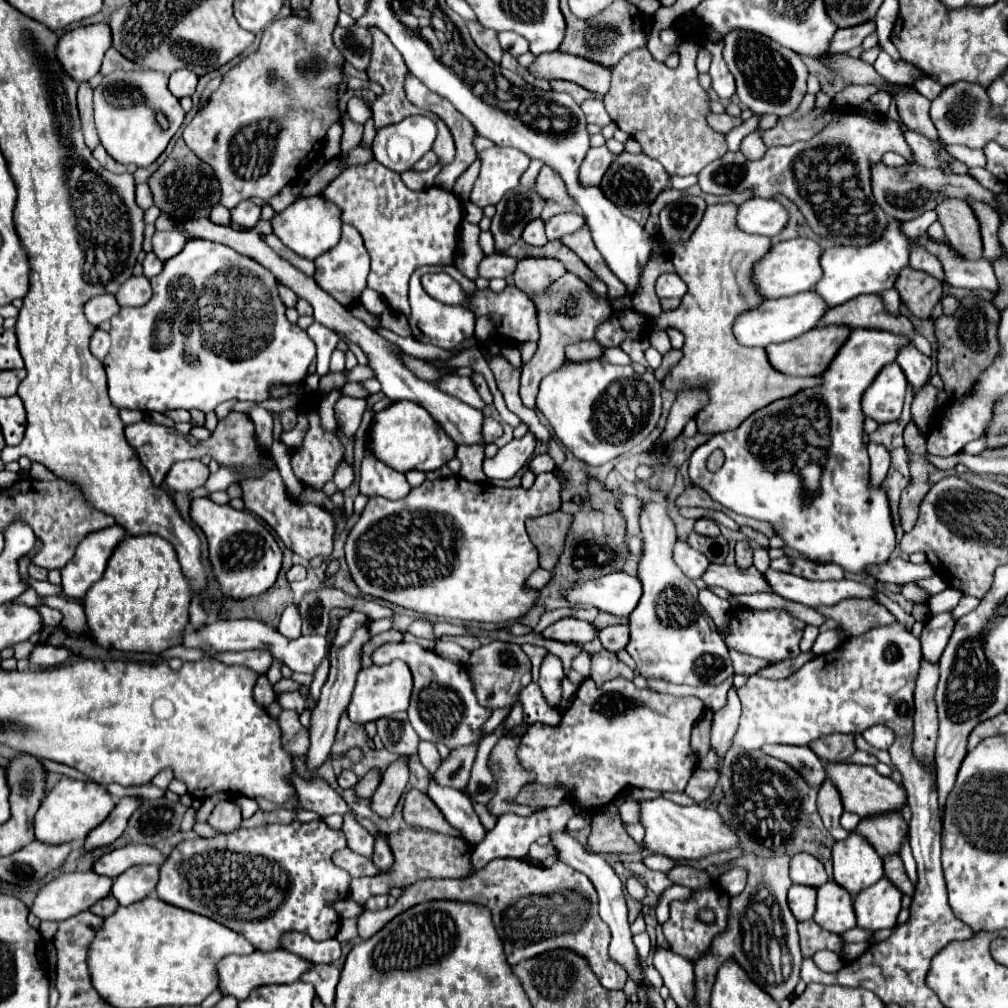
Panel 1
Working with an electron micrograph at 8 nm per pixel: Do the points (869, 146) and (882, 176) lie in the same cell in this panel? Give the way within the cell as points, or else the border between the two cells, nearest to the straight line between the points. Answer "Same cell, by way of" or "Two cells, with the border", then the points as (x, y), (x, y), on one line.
Two cells, with the border (882, 162), (872, 164), (872, 192), (877, 203), (887, 214), (889, 221)

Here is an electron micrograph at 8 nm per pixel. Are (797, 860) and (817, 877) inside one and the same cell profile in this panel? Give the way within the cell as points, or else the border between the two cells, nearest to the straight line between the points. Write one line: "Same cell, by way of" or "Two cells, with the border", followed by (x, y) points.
Same cell, by way of (807, 860)

